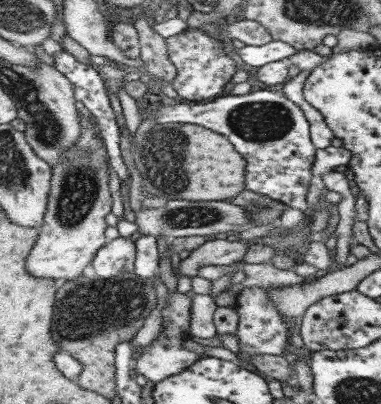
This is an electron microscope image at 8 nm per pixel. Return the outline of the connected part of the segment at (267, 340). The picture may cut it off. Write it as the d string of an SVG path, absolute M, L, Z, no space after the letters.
M248 286L241 289L241 336L247 336L247 362L253 355L284 355L289 350L289 321L283 320L266 295L265 288Z

